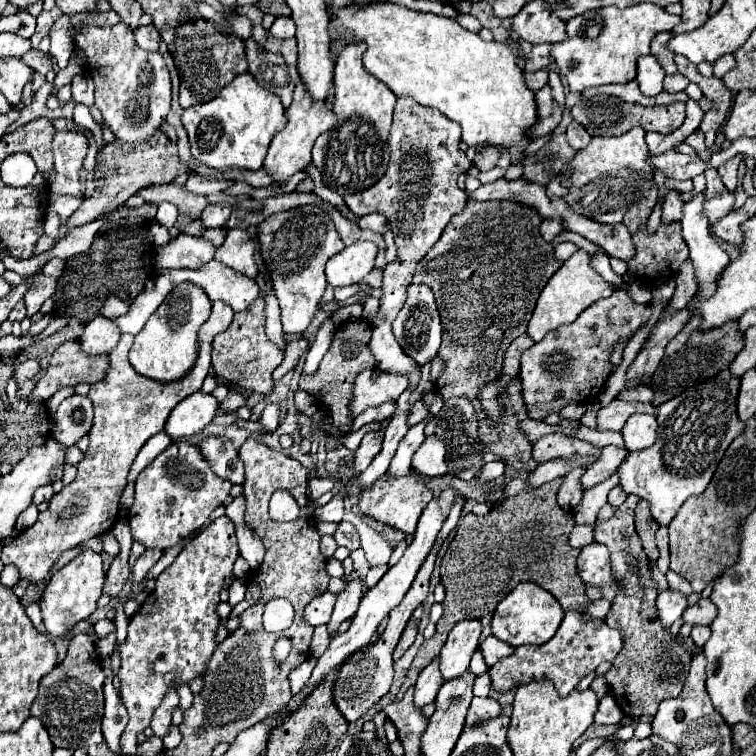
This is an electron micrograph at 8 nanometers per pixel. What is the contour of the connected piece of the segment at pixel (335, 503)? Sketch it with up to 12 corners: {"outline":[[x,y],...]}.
{"outline":[[336,494],[326,506],[314,510],[322,522],[340,522],[344,494]]}

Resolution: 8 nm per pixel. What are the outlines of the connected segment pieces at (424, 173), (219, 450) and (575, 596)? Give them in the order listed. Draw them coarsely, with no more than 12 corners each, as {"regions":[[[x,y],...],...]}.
{"regions":[[[400,98],[388,170],[344,196],[380,212],[396,240],[370,350],[376,366],[420,382],[392,320],[418,260],[468,196],[460,126]],[[204,436],[198,448],[216,476],[242,484],[244,468],[226,436]],[[562,478],[460,518],[440,564],[436,634],[400,692],[456,622],[492,614],[520,582],[564,610],[590,600],[568,544]]]}

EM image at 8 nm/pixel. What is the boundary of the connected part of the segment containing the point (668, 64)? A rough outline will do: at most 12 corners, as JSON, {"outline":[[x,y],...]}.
{"outline":[[670,32],[652,40],[652,56],[666,74],[676,72],[674,54],[666,48]]}

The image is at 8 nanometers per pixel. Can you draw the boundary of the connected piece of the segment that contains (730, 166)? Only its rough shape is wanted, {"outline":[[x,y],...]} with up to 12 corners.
{"outline":[[742,154],[718,168],[724,186],[730,192],[736,188],[736,172]]}

